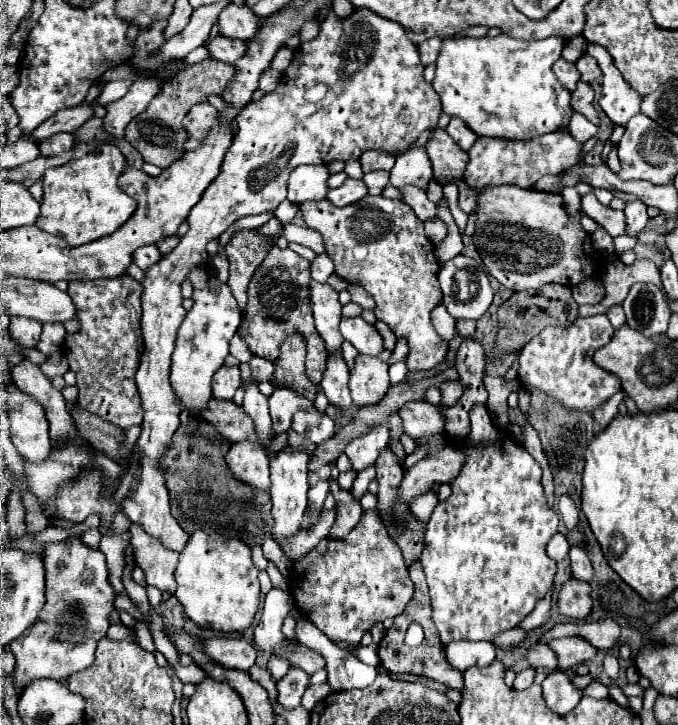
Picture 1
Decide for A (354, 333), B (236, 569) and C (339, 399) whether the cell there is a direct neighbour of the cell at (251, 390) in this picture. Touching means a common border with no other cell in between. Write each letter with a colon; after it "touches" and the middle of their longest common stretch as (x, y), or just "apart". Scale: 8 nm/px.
A: apart
B: apart
C: apart

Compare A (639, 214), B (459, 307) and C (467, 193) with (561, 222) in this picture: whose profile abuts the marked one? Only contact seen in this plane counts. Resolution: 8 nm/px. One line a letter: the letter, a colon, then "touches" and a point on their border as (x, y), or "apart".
A: apart
B: touches (484, 268)
C: touches (478, 199)

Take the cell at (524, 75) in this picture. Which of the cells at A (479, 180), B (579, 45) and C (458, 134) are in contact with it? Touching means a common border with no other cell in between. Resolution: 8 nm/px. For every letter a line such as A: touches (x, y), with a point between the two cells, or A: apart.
A: touches (519, 138)
B: touches (562, 47)
C: touches (466, 124)

